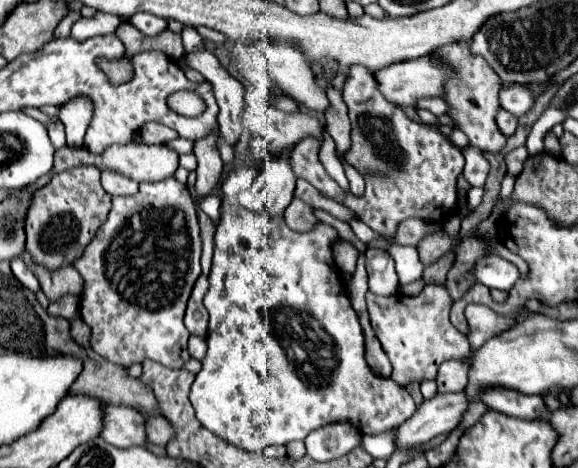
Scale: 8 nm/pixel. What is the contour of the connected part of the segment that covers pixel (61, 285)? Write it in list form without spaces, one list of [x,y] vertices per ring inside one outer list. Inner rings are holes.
[[[23,250],[23,260],[31,268],[31,272],[37,276],[43,294],[49,302],[57,302],[65,294],[77,294],[81,292],[81,274],[73,266],[63,266],[57,270],[47,270],[33,262],[31,254]]]

